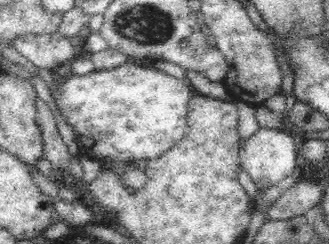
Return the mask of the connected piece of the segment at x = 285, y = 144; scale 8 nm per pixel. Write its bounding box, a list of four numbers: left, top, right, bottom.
[239,128,298,189]

